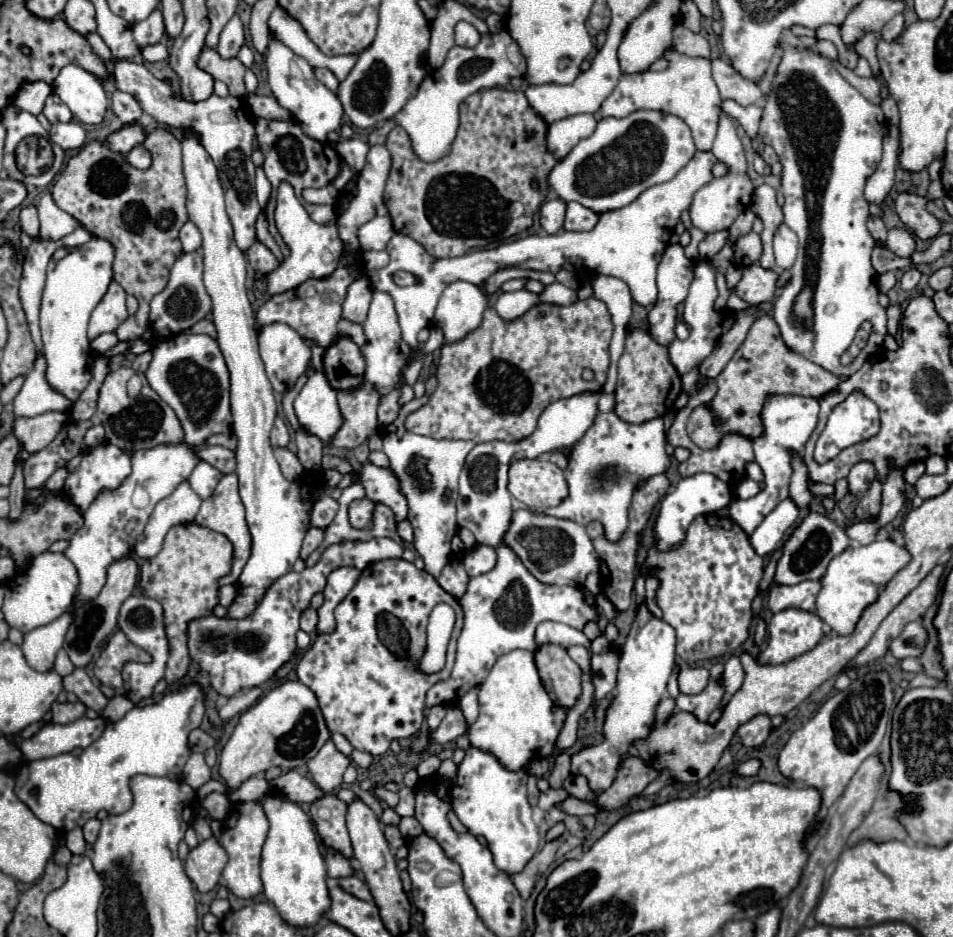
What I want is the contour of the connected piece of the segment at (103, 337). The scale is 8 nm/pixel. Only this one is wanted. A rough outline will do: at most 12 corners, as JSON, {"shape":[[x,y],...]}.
{"shape":[[114,332],[100,334],[90,342],[96,354],[104,354],[118,344]]}

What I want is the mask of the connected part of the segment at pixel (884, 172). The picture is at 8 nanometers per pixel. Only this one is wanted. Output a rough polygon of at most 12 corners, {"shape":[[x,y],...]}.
{"shape":[[898,126],[884,136],[880,168],[868,178],[864,198],[880,204],[894,186]]}

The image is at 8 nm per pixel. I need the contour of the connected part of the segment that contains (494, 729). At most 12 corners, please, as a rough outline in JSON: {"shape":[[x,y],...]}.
{"shape":[[534,654],[498,658],[470,746],[512,772],[548,758],[568,714]]}

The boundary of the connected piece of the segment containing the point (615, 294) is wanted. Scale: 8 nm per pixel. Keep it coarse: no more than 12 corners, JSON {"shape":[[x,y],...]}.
{"shape":[[592,276],[594,296],[606,302],[612,352],[624,344],[632,296],[620,278]]}

